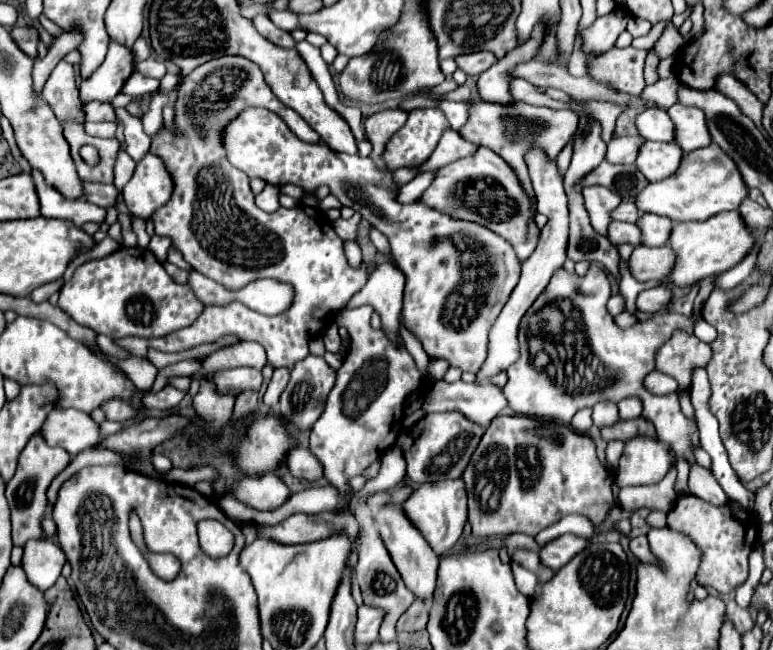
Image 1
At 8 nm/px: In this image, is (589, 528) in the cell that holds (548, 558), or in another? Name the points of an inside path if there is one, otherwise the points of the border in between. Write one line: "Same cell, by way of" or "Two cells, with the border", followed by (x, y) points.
Two cells, with the border (543, 545), (546, 545), (548, 542), (551, 542), (552, 540), (559, 538), (560, 536), (565, 536), (566, 534), (575, 534), (592, 540)

